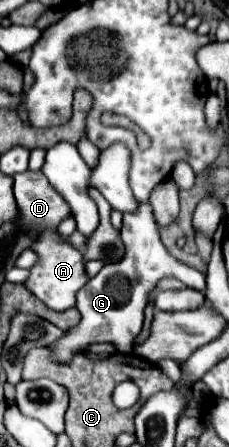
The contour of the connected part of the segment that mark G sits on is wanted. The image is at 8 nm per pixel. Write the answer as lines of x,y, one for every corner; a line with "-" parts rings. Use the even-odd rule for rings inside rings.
141,203
137,213
123,215
121,239
125,245
123,257
115,263
105,265
77,293
77,309
83,315
81,323
73,329
67,329
61,339
49,345
51,361
69,363
77,353
83,353
93,343
111,343
119,353
129,353
133,349
135,337
143,329
143,311
147,305
147,297
165,277
175,277
191,289
205,291
205,275
167,253
165,245
159,239
157,223
149,203

